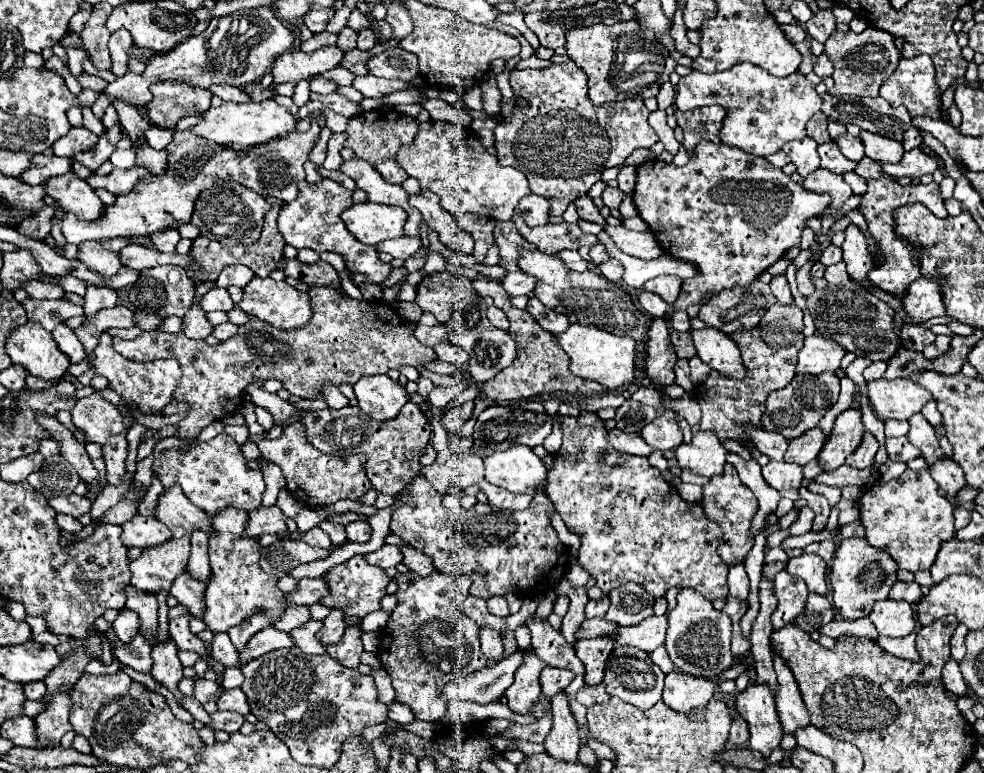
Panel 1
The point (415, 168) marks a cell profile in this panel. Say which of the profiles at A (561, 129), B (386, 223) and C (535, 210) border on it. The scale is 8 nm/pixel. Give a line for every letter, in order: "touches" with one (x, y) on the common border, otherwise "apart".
A: touches (517, 169)
B: apart
C: touches (518, 201)

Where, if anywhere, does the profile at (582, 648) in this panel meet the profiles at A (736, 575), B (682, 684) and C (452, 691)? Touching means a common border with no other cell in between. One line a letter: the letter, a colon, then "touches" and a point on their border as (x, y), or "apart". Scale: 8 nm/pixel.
A: apart
B: apart
C: apart

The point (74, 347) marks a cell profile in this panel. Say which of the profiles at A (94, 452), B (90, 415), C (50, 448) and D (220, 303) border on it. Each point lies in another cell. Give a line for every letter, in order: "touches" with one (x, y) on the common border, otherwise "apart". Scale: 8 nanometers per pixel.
A: apart
B: apart
C: apart
D: apart

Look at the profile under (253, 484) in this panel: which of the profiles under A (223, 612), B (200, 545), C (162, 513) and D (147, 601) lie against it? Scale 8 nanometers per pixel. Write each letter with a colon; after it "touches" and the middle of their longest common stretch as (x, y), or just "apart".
A: touches (230, 506)
B: apart
C: touches (188, 498)
D: apart

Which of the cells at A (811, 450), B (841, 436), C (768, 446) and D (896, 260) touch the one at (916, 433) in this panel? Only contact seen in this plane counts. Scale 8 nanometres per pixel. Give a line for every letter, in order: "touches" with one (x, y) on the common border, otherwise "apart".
A: apart
B: apart
C: apart
D: apart

